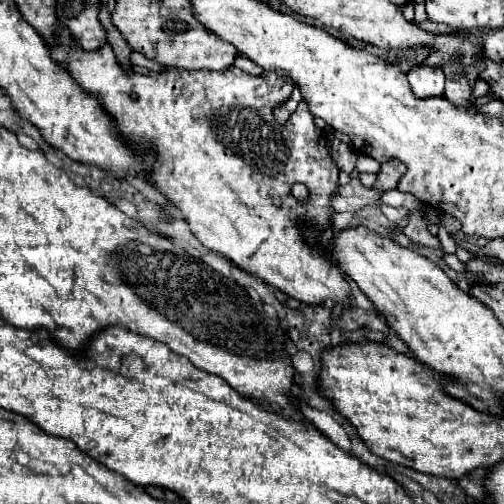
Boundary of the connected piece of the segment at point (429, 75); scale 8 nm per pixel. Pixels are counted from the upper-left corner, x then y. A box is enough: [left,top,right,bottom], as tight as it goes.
[407,67,445,99]

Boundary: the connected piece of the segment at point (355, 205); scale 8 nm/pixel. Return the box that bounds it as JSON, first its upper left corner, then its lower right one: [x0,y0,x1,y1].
[331,177,381,213]

